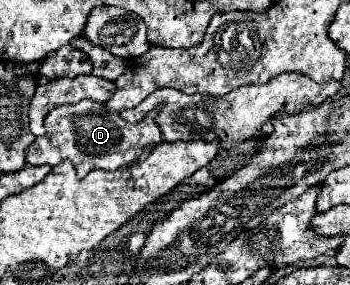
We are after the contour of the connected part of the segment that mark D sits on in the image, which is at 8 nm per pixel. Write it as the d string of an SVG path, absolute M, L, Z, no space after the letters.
M93 100L57 106L43 120L47 134L35 138L35 142L27 148L27 162L31 166L55 166L61 160L71 160L77 176L85 176L89 170L117 170L129 166L133 160L137 160L137 156L141 156L145 146L159 144L163 140L155 122L157 112L161 112L161 104L147 112L141 122L131 124L115 112L107 112L103 104Z

